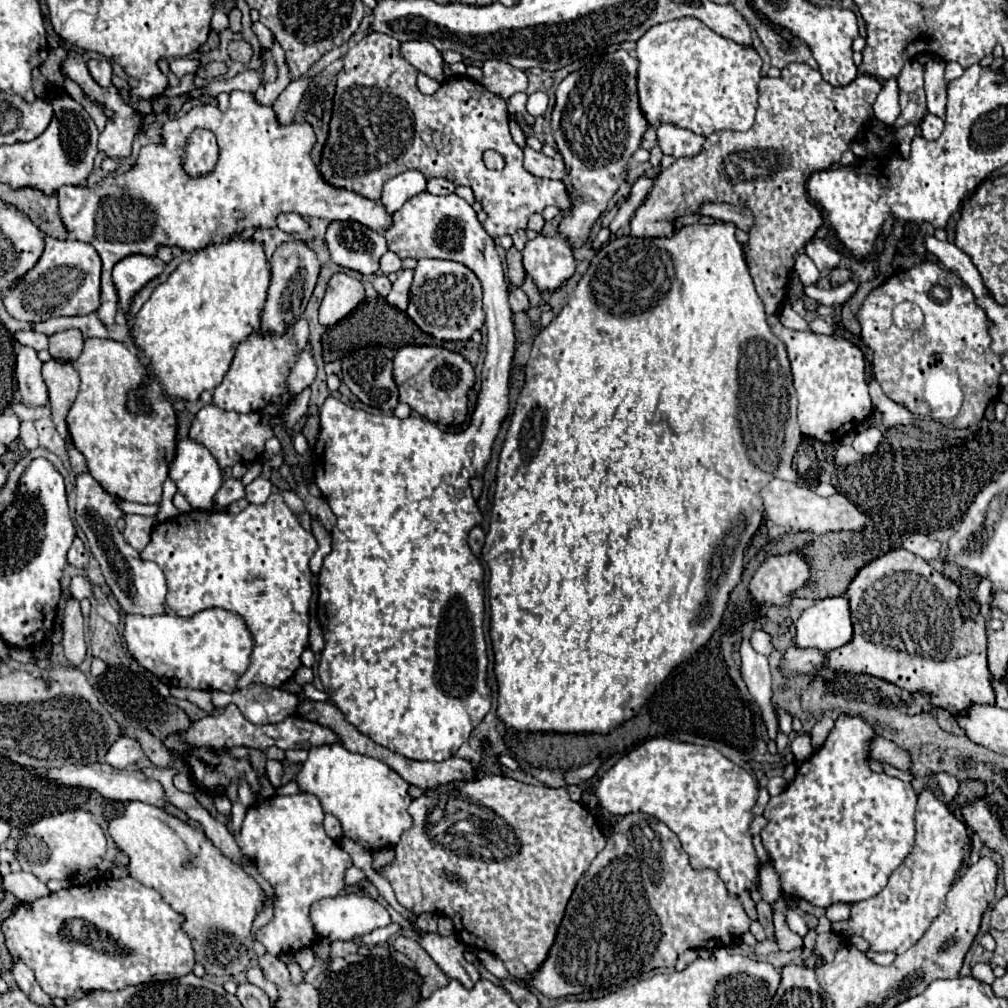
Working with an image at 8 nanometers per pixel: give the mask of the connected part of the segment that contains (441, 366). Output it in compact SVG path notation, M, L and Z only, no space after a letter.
M403 346L393 358L399 400L427 420L457 426L467 418L467 392L475 384L473 366L459 354L441 346Z

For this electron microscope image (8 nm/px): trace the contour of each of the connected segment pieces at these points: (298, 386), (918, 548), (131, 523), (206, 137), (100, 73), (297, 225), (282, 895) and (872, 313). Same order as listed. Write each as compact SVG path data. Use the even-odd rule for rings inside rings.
M307 344L305 350L301 352L297 364L291 368L291 374L289 374L289 380L287 380L291 396L297 396L303 388L311 386L315 376L317 376L317 364L315 364L315 356L313 356L311 344Z
M905 536L905 544L901 544L901 548L921 556L923 560L941 560L941 554L939 554L939 542L933 542L929 540L927 536Z
M127 514L125 516L125 540L129 544L133 544L133 548L137 548L139 552L147 546L149 538L151 538L151 532L157 524L157 518L155 516L139 516L139 514Z
M197 130L191 134L187 146L185 146L185 172L191 176L201 176L205 172L213 170L213 164L217 162L217 140L211 132Z
M93 58L87 62L87 68L99 86L111 86L111 64L109 64L109 60Z
M289 212L289 214L279 214L277 216L277 226L287 232L287 234L295 234L295 232L307 232L309 224L303 216L295 214L295 212Z
M311 794L273 796L249 808L241 830L233 836L239 850L255 862L259 874L275 890L275 918L257 930L257 940L269 954L297 952L317 942L309 924L309 904L325 896L337 896L343 888L343 874L351 866L351 856L323 830L321 802Z
M933 262L901 270L865 298L857 320L861 324L863 342L875 352L875 380L893 402L927 418L927 408L921 400L921 384L929 366L939 362L941 368L957 368L961 386L965 388L965 408L951 428L967 428L981 422L987 404L999 394L999 376L1003 368L1001 358L989 352L989 320L975 304L973 292L969 292L957 274ZM903 300L911 300L923 310L925 320L921 328L901 330L893 324L891 312Z

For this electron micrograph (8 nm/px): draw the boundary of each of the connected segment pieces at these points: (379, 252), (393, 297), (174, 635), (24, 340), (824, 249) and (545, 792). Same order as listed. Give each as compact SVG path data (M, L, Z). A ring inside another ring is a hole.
M331 222L325 232L331 260L339 266L373 276L379 272L379 258L387 252L385 236L359 222Z
M401 270L397 280L393 282L393 290L391 294L387 296L387 302L399 310L407 310L407 304L409 304L409 288L411 288L411 282L413 282L413 270Z
M207 608L191 618L181 618L173 612L163 612L157 616L127 614L123 638L131 656L143 668L153 672L163 684L201 690L221 690L221 666L227 666L227 672L231 674L231 692L237 690L237 680L247 672L249 656L255 646L253 634L247 628L245 620L239 614L227 612L223 608ZM225 650L231 652L227 656L227 662L209 658L209 652Z
M19 330L17 334L15 334L15 338L17 338L17 342L21 342L23 346L29 346L29 348L33 348L33 350L47 350L47 342L49 342L49 338L45 336L45 334L41 334L41 332L35 332L35 330Z
M813 238L813 240L807 244L805 250L807 250L809 258L815 262L815 266L817 266L819 270L831 270L831 268L835 268L835 266L839 264L839 260L841 260L841 254L839 254L835 248L831 248L827 242L819 240L819 238Z
M497 774L481 776L481 778L475 778L475 780L469 780L469 782L449 782L449 784L437 786L437 788L429 788L429 790L425 790L423 796L415 798L409 804L409 814L413 818L413 826L407 832L403 832L399 844L395 846L395 860L391 864L385 864L379 870L379 874L391 882L399 904L403 908L415 912L415 914L423 914L423 912L445 914L447 918L453 920L455 932L457 932L457 936L461 938L463 944L475 946L475 948L481 948L481 950L489 950L491 954L495 954L497 958L503 960L503 964L505 964L505 968L509 970L511 976L529 978L541 966L541 960L545 960L545 956L547 956L547 952L549 952L549 948L555 940L557 926L563 918L565 906L571 898L575 884L585 874L591 860L605 848L605 836L603 836L603 831L598 823L595 822L593 814L589 810L585 810L579 802L571 800L565 788L533 786L533 784L517 782L513 778L505 778L505 776L497 776Z

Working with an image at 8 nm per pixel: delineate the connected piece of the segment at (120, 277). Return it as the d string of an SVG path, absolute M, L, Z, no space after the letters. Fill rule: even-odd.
M131 254L119 260L113 268L113 284L119 294L119 304L127 312L129 302L149 280L159 276L165 270L165 262L157 256L145 256L145 254Z

